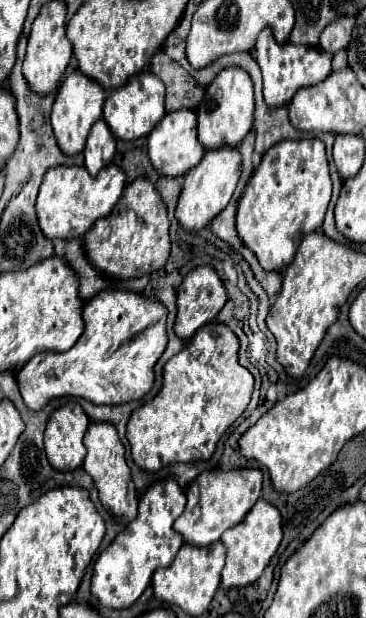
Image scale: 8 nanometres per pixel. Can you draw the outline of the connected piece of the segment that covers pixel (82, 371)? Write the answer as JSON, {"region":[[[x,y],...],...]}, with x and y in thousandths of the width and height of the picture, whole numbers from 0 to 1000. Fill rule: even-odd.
{"region":[[[281,471],[227,494],[238,529],[183,571],[107,571],[52,604],[46,620],[79,662],[107,665],[150,642],[227,642],[265,655],[385,646],[418,626],[418,591],[456,558],[456,500],[363,471]]]}

